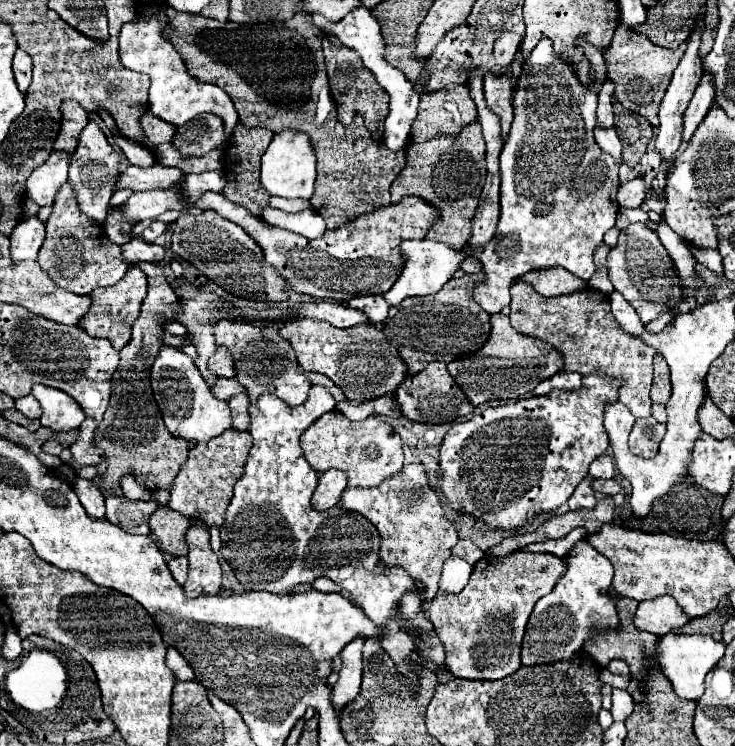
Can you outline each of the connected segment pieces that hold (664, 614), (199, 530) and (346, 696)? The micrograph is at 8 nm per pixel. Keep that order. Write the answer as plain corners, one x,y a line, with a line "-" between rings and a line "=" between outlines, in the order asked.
657,597
653,601
641,601
633,621
637,629
655,629
655,635
661,637
683,627
689,617
673,597
=
193,519
193,525
187,529
185,539
189,547
189,575
183,585
185,597
199,597
203,593
215,595
221,587
221,567
217,563
217,555
209,545
209,529
=
353,639
339,653
343,659
343,667
339,671
339,681
333,685
333,707
341,711
347,703
351,703
361,687
361,647
365,639

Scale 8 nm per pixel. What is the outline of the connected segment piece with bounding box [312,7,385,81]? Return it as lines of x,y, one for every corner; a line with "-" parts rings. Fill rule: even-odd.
365,7
349,11
337,23
330,22
319,14
313,15
312,20
324,33
335,35
345,47
357,51
363,59
363,65
367,65
375,79
381,81
381,65
385,65
383,37
377,19

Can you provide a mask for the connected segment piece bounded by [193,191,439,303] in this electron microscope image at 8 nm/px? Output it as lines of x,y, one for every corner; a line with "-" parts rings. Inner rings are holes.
207,191
193,203
193,207
211,209
211,211
219,213
221,217
225,217
225,219
237,223
239,227
243,227
255,239
255,243
263,249
265,263
275,267
279,271
279,275
283,275
287,279
287,285
291,289
295,289
297,293
307,293
307,295
317,297
317,299
331,299
331,301
339,301
339,303
345,303
347,299
351,299
355,295
361,295
361,293
365,293
365,295
367,293
385,293
395,283
395,279
399,277
401,267
403,267
403,259
399,255
399,243
405,241
405,239
423,239
427,229
439,219
437,209
431,207
429,203
425,203
423,199
403,197
397,205
377,209
371,215
363,215
363,219
359,217
359,219
355,219
351,223
345,223
337,229
325,231
325,235
319,237
319,239
305,239
305,237
295,235
291,231
265,225
259,217
253,217
245,207
235,205
233,201
229,201
221,193

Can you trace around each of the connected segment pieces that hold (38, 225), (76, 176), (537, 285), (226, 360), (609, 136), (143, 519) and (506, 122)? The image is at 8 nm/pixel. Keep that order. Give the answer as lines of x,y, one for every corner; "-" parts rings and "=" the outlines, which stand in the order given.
37,217
23,219
10,235
10,255
15,263
36,260
45,239
45,225
=
89,121
89,125
85,127
85,131
79,137
79,145
75,149
75,153
71,155
71,167
69,167
69,183
75,191
77,203
79,203
79,211
83,211
91,223
95,225
103,225
109,213
109,201
111,195
115,193
115,179
119,175
119,153
109,145
105,133
101,131
101,127
93,121
=
563,267
529,271
521,279
527,285
531,285
537,293
541,293
543,297
559,297
563,293
567,295
567,293
575,293
575,291
581,291
587,287
587,283
583,279
567,273
=
217,347
215,355
209,357
209,371
217,377
233,377
235,369
233,369
233,357
225,347
=
607,129
607,131
595,131
595,139
599,143
599,147
609,153
617,165
623,163
621,159
621,143
619,143
619,137
615,133
615,129
=
107,497
107,521
131,535
149,535
149,515
159,507
155,501
131,501
127,497
=
485,75
485,101
487,107
499,115
501,119
501,137
507,139
513,121
513,107
511,107
511,95
513,95
513,85
509,75

